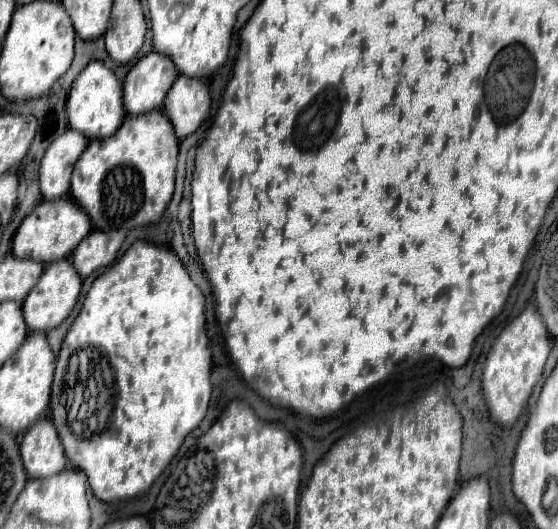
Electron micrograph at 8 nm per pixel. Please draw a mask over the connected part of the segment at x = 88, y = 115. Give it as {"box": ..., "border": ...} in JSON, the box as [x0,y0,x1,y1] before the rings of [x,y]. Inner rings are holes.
{"box":[67,60,125,140],"border":[[[97,60],[89,62],[73,82],[67,98],[67,118],[69,118],[69,128],[81,132],[91,140],[109,138],[123,124],[125,108],[123,108],[121,82],[117,80],[115,72],[109,70],[103,62],[97,62]]]}

